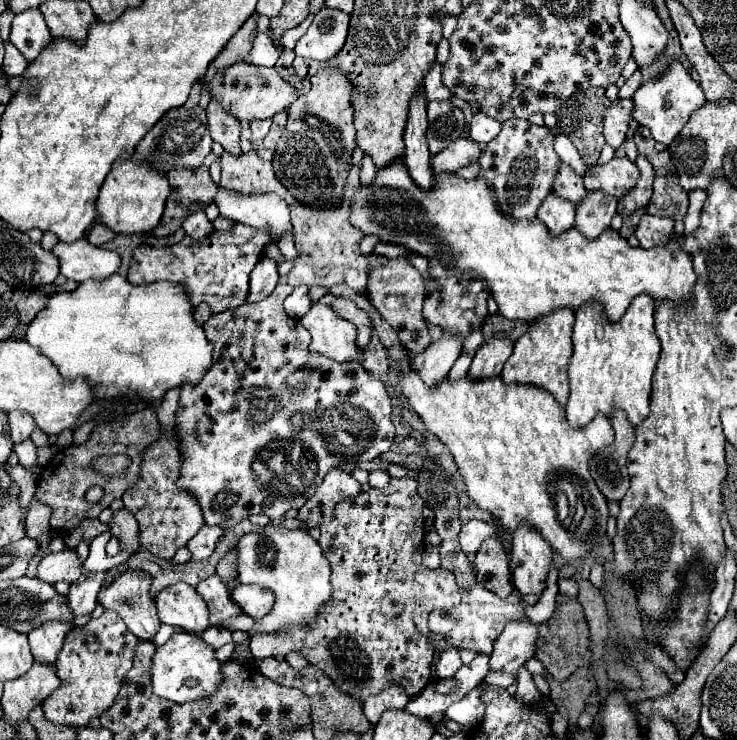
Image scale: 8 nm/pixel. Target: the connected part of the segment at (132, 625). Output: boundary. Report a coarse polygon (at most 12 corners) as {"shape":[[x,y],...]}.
{"shape":[[129,568],[101,588],[97,602],[117,612],[141,640],[161,622],[151,576]]}

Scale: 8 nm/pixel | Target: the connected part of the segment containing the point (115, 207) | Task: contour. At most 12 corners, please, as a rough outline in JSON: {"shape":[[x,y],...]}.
{"shape":[[121,160],[95,210],[115,234],[153,230],[165,210],[163,174]]}

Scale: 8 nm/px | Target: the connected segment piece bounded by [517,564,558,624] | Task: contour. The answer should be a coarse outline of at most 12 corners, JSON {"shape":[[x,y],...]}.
{"shape":[[551,564],[546,588],[535,605],[517,593],[526,616],[536,624],[549,620],[558,594],[558,569]]}

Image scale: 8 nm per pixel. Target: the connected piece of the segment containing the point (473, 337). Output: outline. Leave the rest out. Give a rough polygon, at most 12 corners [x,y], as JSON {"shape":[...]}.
{"shape":[[481,330],[463,340],[463,352],[475,354],[483,344]]}

